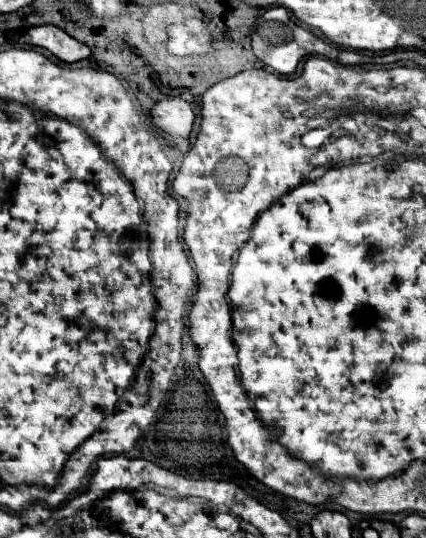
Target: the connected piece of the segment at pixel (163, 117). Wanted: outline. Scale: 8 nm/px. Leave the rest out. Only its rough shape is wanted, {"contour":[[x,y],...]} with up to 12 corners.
{"contour":[[167,97],[151,109],[157,127],[189,147],[195,113],[181,97]]}

